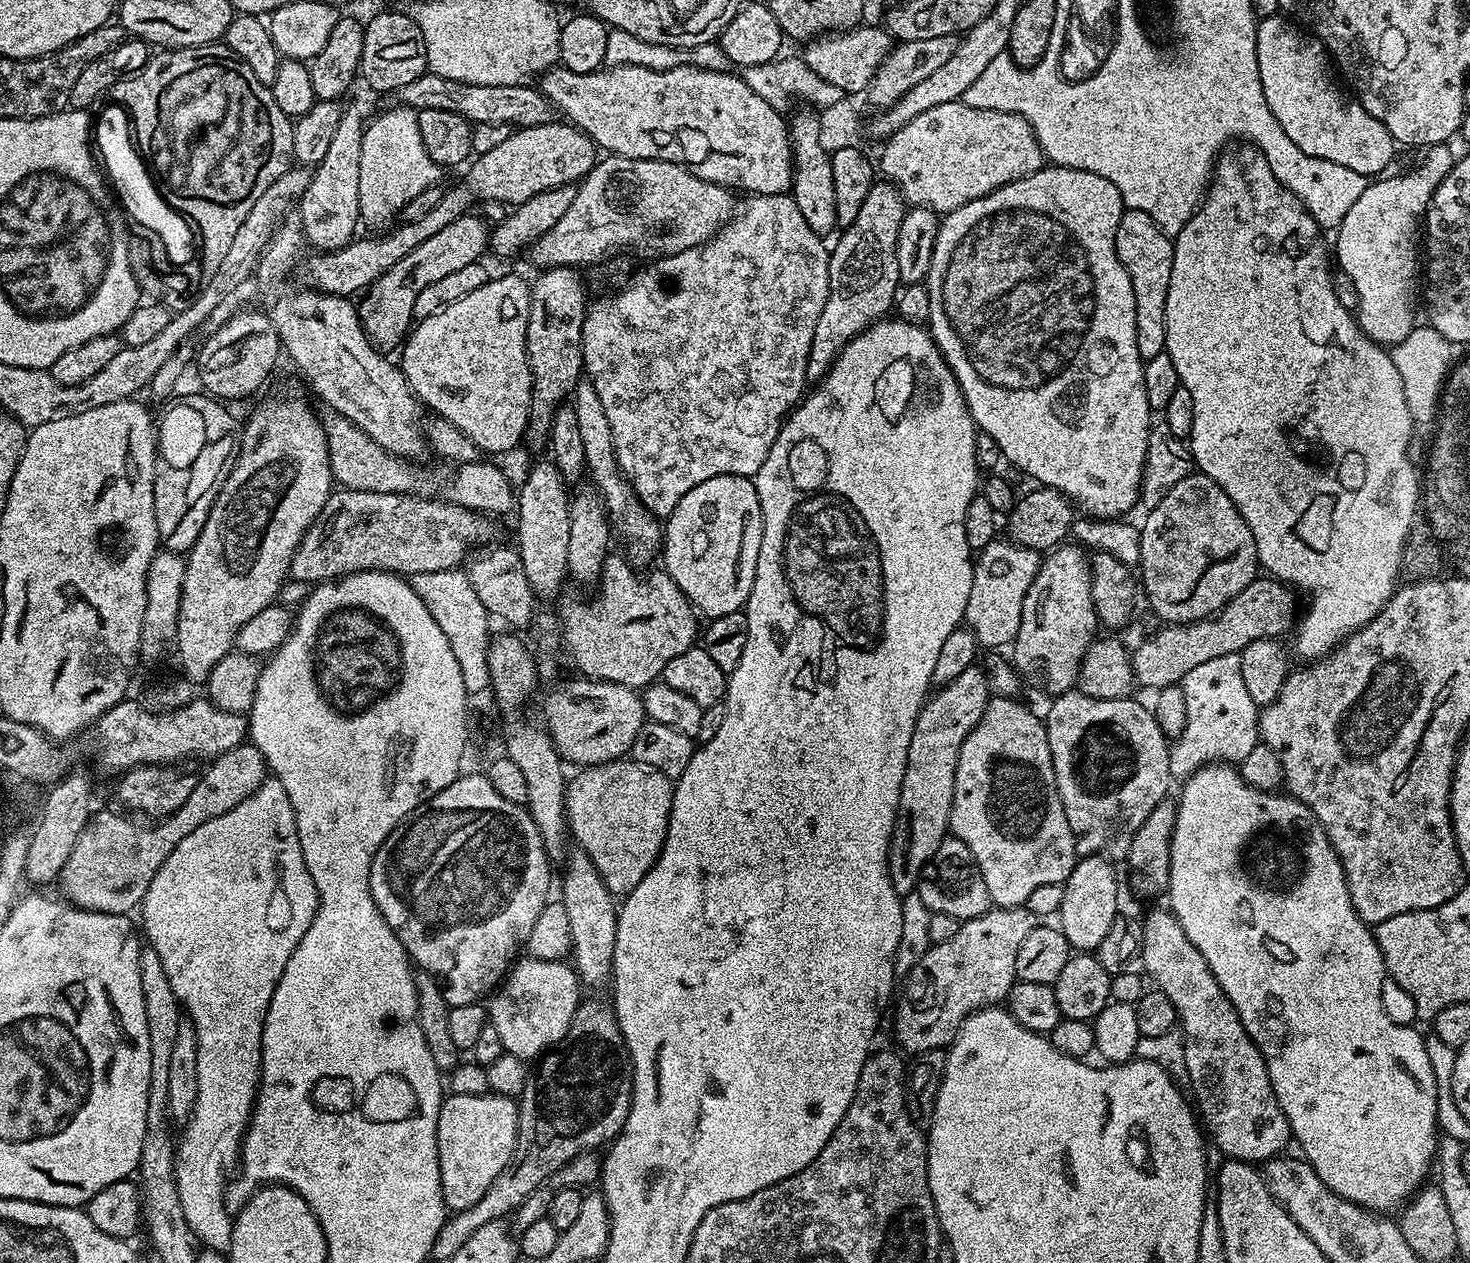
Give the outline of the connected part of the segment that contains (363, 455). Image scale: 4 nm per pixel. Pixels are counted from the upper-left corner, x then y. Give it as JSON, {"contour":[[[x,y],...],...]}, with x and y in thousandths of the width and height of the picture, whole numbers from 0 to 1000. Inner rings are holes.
{"contour":[[[225,325],[221,327],[219,335],[223,348],[224,369],[229,384],[260,391],[276,391],[289,394],[300,393],[305,399],[328,405],[333,410],[343,409],[346,405],[349,405],[350,383],[348,386],[345,375],[339,368],[329,367],[330,366],[314,367],[310,371],[308,377],[304,377],[302,374],[288,371],[286,366],[263,358],[260,353],[257,353],[257,350],[254,350],[254,347],[252,347],[243,336],[238,334],[233,328]]]}

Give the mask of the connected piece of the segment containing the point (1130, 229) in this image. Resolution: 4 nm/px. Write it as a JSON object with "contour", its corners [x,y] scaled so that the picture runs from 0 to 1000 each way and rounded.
{"contour":[[[765,166],[759,180],[759,200],[769,217],[771,226],[771,255],[776,284],[781,286],[792,278],[793,271],[793,238],[796,214],[799,211],[799,190],[777,166]]]}

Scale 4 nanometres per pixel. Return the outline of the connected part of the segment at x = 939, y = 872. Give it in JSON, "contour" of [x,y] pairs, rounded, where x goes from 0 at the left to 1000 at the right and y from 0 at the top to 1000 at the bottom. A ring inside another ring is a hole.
{"contour":[[[646,661],[641,670],[638,670],[635,679],[633,679],[633,683],[627,689],[622,705],[634,723],[649,724],[649,727],[654,730],[665,727],[676,718],[673,705],[671,705],[668,689],[665,689],[665,683],[663,676],[660,676],[660,670],[657,670],[657,667],[649,661]]]}

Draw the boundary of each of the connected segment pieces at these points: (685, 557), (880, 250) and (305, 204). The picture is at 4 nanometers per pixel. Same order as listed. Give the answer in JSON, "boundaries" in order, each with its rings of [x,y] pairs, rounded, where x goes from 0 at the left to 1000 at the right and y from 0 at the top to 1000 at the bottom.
{"boundaries":[[[[488,375],[488,378],[480,378],[469,391],[464,391],[464,397],[451,413],[451,452],[459,458],[477,489],[499,486],[510,473],[519,422],[518,401],[510,378]]],[[[597,144],[594,146],[592,154],[589,154],[589,160],[586,160],[584,173],[581,173],[581,176],[571,184],[571,191],[565,194],[563,204],[565,226],[556,258],[554,258],[554,271],[551,274],[548,290],[550,302],[560,301],[569,281],[584,264],[605,249],[604,243],[610,234],[610,228],[613,227],[610,196],[616,167],[616,159],[610,148],[603,144]]],[[[243,59],[235,77],[235,82],[233,83],[234,89],[230,97],[230,103],[227,103],[227,110],[222,119],[222,125],[219,125],[218,131],[214,132],[211,147],[208,149],[203,159],[203,168],[204,165],[203,177],[209,192],[218,196],[218,200],[225,200],[227,196],[235,196],[243,186],[242,177],[244,178],[246,174],[244,163],[244,127],[246,126],[246,109],[249,96],[256,88],[256,79],[257,79],[257,74],[254,68],[252,68],[252,65],[249,65],[248,60]]]]}

